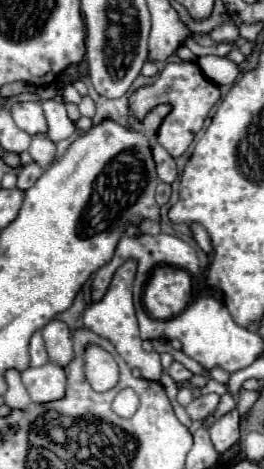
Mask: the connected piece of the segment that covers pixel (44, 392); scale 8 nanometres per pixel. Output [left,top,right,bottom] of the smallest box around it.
[21,361,65,404]

